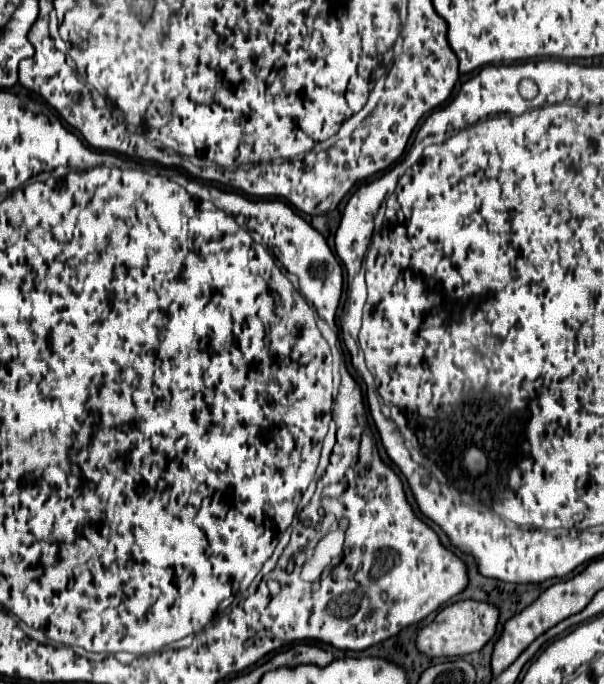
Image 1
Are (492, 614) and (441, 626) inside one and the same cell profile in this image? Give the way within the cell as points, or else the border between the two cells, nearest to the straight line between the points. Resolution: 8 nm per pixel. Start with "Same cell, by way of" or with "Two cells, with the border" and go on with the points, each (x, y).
Same cell, by way of (480, 609)

